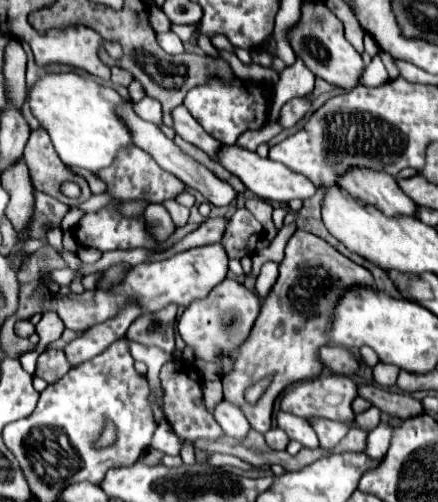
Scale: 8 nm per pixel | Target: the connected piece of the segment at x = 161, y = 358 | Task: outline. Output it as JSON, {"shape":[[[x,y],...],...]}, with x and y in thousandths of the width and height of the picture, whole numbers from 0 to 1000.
{"shape":[[[295,677],[295,701],[308,717],[322,717],[336,725],[336,753],[345,765],[358,765],[358,801],[368,809],[368,769],[363,769],[363,733],[390,717],[395,709],[390,705],[377,705],[368,693],[345,693],[345,689],[326,689],[326,685],[313,685],[313,681],[299,681]]]}

